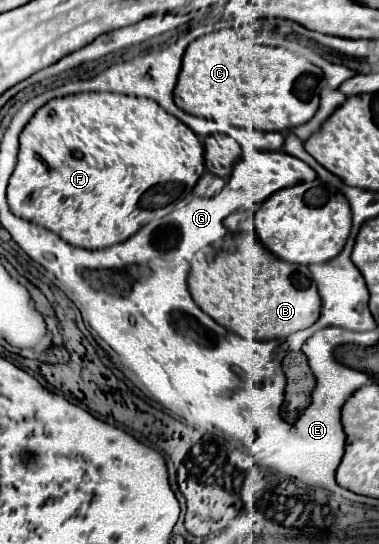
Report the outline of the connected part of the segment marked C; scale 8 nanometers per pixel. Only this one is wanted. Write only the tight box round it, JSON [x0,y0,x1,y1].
[174,26,322,132]

